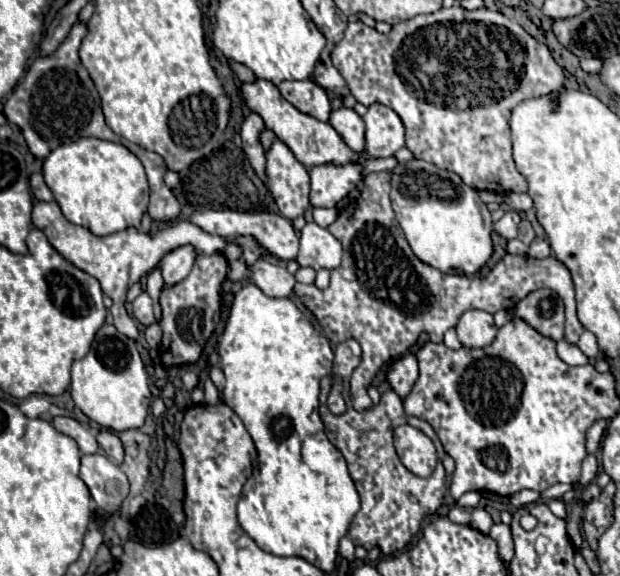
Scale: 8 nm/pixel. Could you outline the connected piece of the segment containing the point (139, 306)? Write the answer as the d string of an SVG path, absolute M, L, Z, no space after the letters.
M142 291L142 293L134 299L132 307L134 307L134 317L136 317L142 325L152 325L152 323L156 323L156 319L154 319L154 309L152 309L152 299L150 299L150 295L148 295L146 291Z

